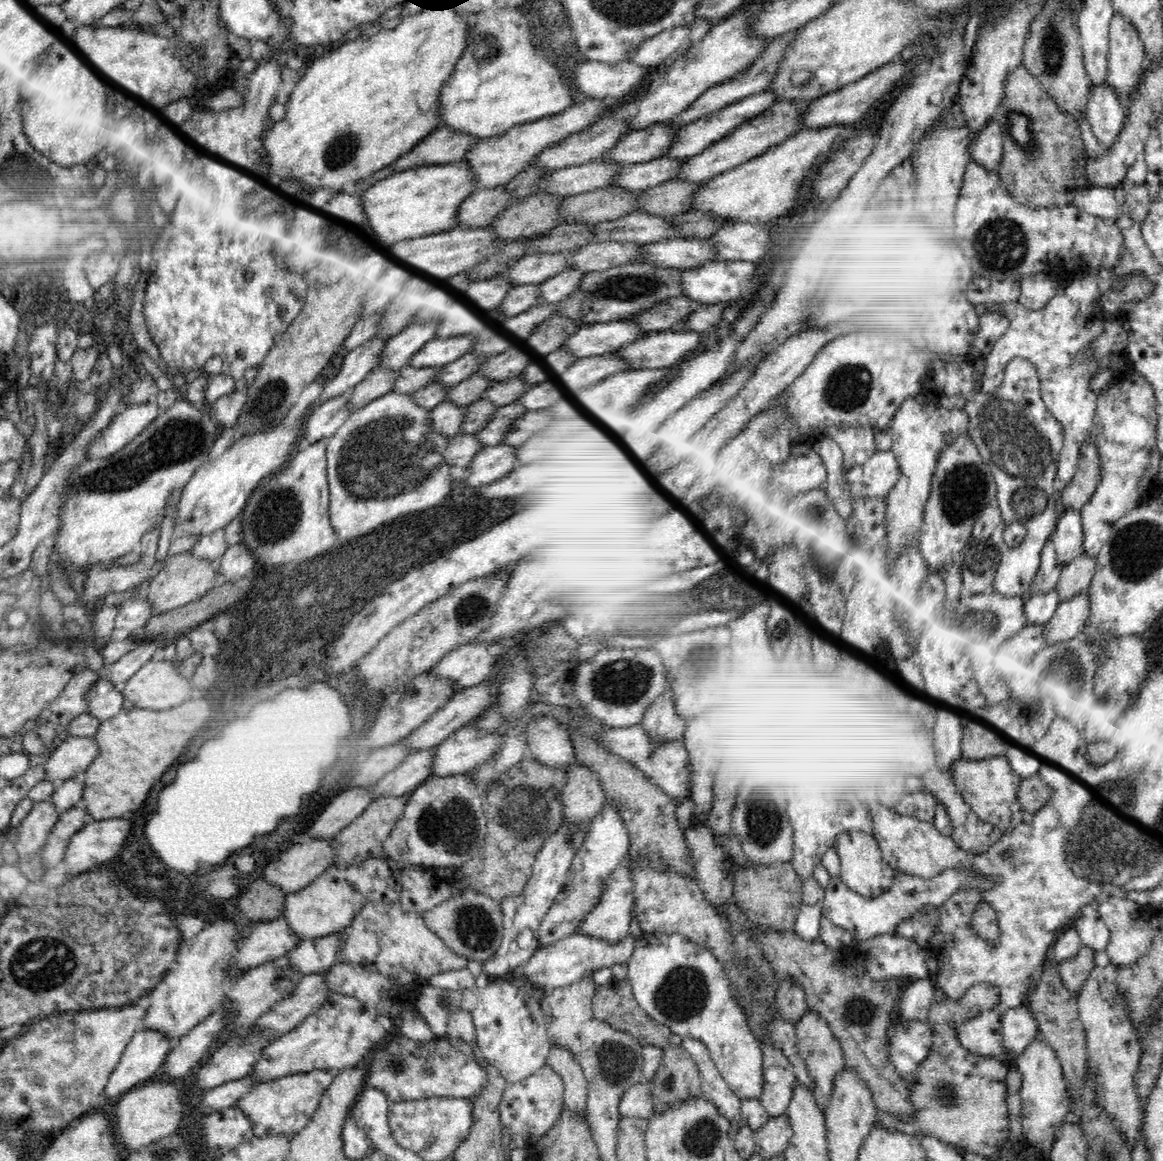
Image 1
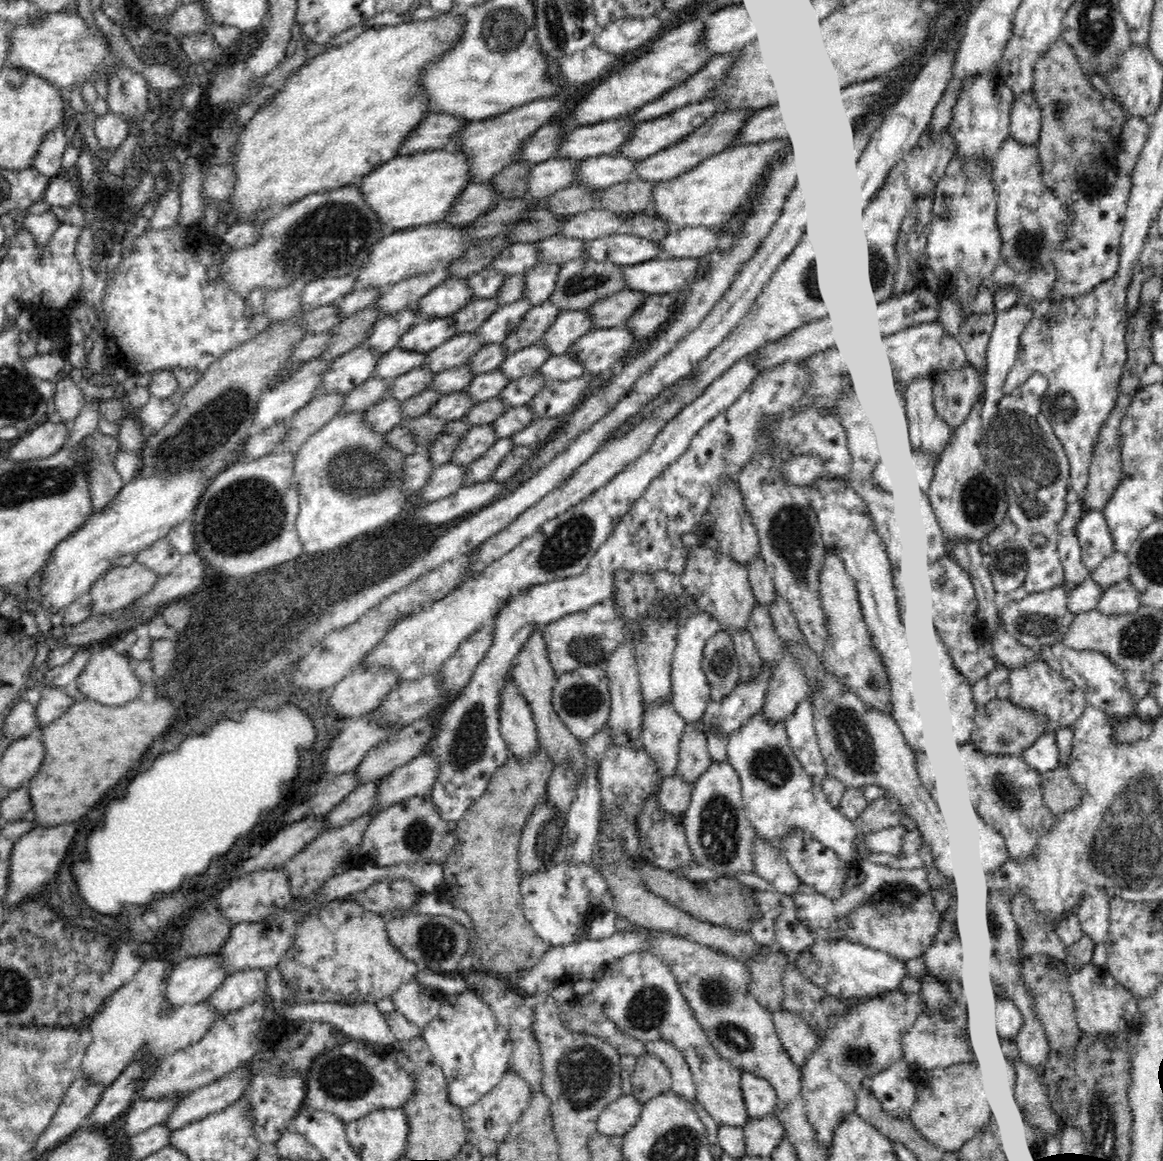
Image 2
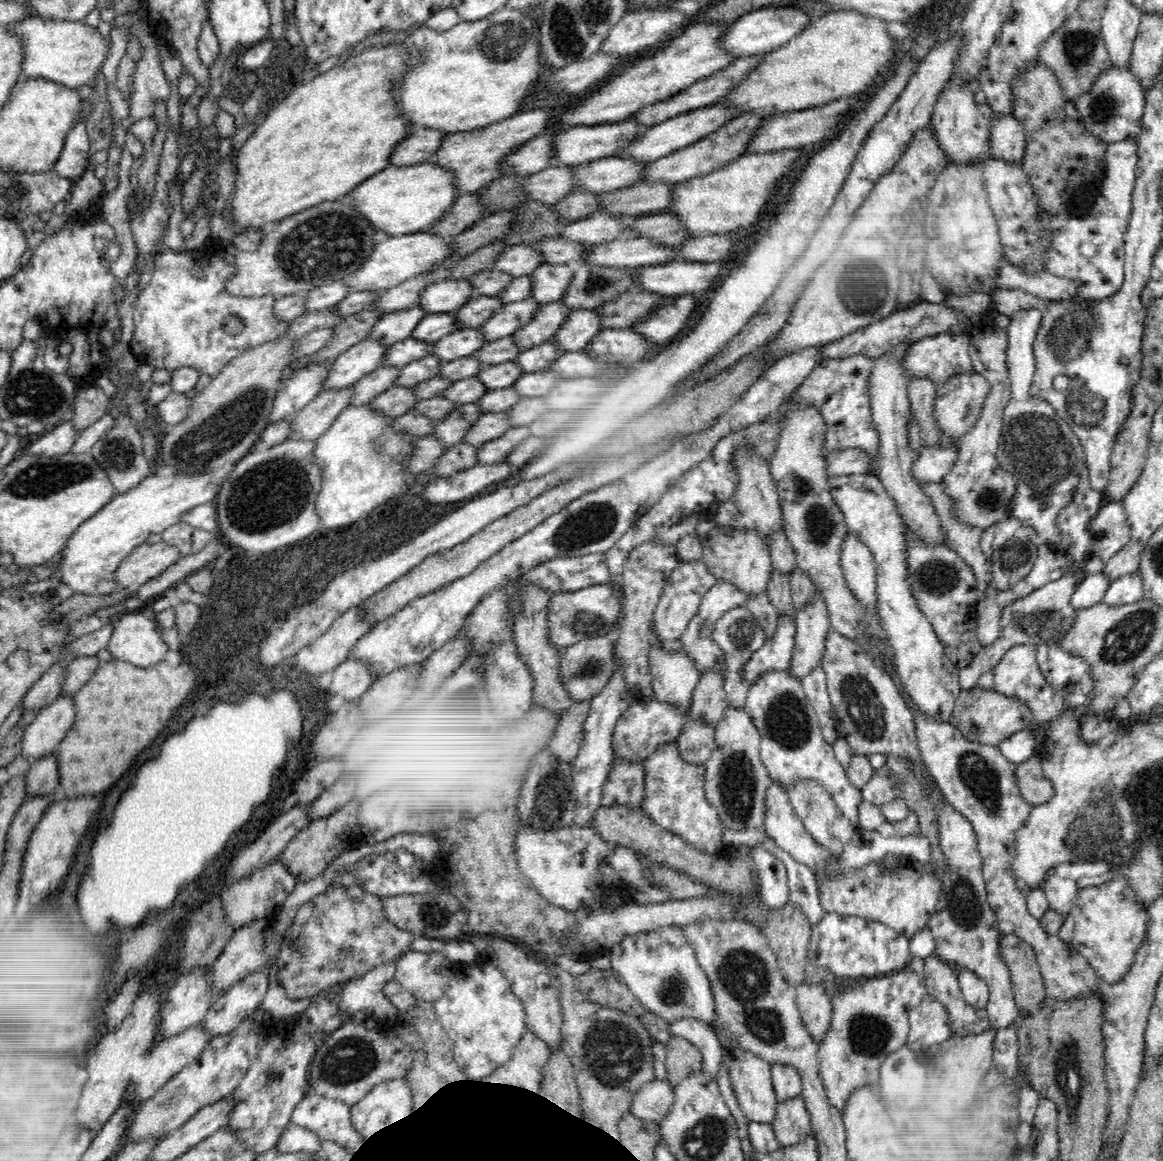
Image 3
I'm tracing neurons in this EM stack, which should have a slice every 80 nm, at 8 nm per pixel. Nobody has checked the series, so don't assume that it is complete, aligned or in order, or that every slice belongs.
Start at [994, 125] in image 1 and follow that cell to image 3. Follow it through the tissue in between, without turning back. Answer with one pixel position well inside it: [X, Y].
[1009, 140]

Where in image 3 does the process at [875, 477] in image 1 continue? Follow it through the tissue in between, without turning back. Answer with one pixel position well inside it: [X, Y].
[931, 465]

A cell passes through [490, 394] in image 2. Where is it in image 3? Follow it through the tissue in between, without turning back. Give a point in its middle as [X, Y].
[503, 375]

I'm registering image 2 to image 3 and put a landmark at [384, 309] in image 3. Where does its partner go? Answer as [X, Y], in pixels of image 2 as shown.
[363, 317]

